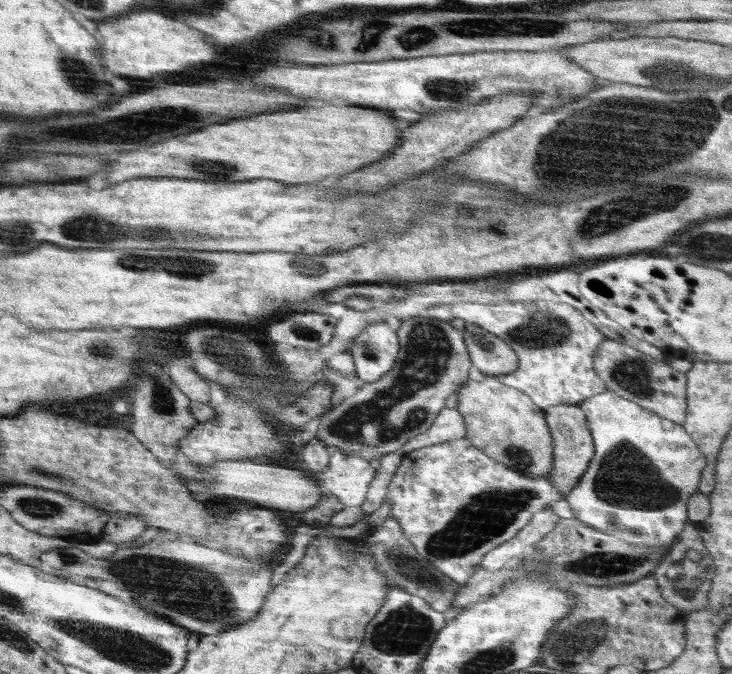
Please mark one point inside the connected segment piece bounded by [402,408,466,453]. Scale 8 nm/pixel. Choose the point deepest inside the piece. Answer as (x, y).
(448, 426)

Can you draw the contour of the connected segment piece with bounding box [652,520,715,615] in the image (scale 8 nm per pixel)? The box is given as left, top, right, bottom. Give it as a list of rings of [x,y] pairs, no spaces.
[[[689,520],[685,524],[684,530],[679,534],[680,539],[672,545],[670,552],[652,574],[664,600],[672,604],[681,614],[687,615],[708,606],[708,592],[715,576],[715,566],[710,553],[699,538],[694,522]]]

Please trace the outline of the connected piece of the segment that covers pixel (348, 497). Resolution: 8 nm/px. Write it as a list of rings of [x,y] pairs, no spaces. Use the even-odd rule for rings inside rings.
[[[335,449],[326,470],[315,476],[345,506],[360,506],[366,500],[370,482],[376,478],[376,469],[360,456]]]

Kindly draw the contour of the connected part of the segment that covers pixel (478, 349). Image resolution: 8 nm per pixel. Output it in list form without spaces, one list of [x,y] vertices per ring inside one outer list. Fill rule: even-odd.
[[[466,323],[462,331],[472,365],[488,375],[504,375],[518,368],[518,355],[508,343],[480,326]]]

